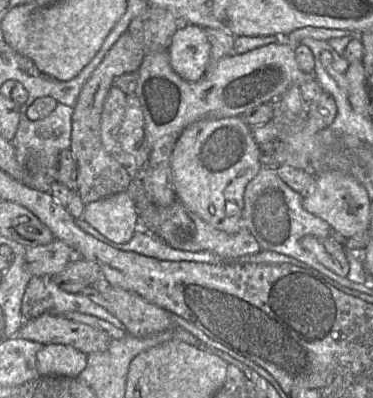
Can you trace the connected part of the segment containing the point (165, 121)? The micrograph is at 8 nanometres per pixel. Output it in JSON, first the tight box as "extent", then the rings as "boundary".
{"extent":[134,43,315,151],"boundary":[[[273,43],[273,44],[259,47],[259,48],[249,51],[247,53],[230,54],[230,55],[224,56],[219,60],[216,68],[212,72],[208,72],[208,69],[207,69],[207,73],[205,74],[205,76],[197,82],[186,81],[173,70],[173,68],[169,62],[169,57],[168,57],[167,51],[168,50],[145,54],[142,64],[137,71],[137,86],[136,86],[134,94],[138,98],[140,104],[141,104],[141,107],[142,107],[143,116],[144,116],[145,138],[147,140],[147,143],[148,143],[151,151],[153,150],[154,146],[157,143],[159,143],[163,138],[180,135],[181,132],[185,128],[187,128],[189,125],[195,123],[199,120],[206,119],[206,118],[224,118],[224,117],[241,116],[244,112],[246,112],[247,110],[249,110],[255,106],[258,106],[260,104],[265,104],[265,103],[271,103],[271,102],[274,102],[274,101],[280,99],[294,85],[302,85],[306,81],[315,80],[314,78],[312,78],[311,75],[308,76],[299,68],[297,61],[296,61],[296,57],[295,57],[294,46],[288,45],[288,44]]]}

